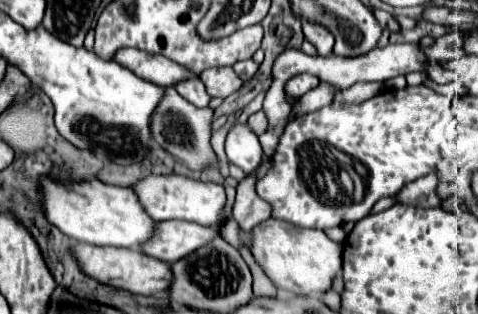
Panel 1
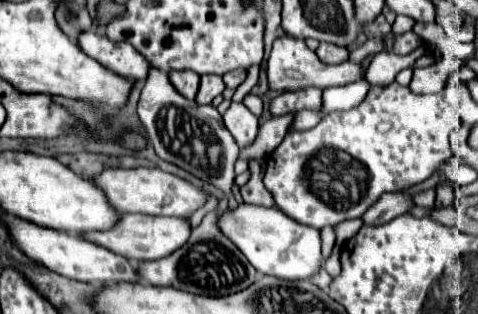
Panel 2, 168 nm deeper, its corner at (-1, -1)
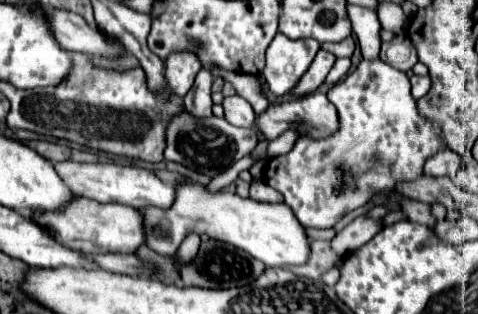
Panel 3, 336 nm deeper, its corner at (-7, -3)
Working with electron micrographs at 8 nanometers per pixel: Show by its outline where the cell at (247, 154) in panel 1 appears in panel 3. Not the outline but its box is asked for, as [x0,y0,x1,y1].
[222,94,256,128]

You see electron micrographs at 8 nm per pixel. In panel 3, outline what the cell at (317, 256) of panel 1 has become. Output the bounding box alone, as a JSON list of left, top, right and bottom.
[140,180,310,266]

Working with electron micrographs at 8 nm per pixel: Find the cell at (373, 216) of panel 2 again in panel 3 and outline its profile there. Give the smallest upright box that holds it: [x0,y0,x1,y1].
[330,216,380,256]

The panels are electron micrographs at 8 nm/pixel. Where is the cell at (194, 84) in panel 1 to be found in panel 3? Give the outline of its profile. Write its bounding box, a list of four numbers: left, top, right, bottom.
[164,52,202,96]

